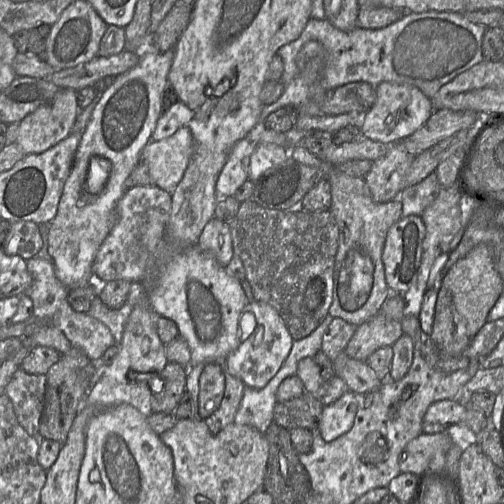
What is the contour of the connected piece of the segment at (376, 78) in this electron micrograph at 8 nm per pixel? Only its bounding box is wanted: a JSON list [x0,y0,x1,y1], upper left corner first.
[258,11,487,125]

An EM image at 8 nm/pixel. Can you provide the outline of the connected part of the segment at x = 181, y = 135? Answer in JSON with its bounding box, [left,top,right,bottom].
[140,127,194,194]

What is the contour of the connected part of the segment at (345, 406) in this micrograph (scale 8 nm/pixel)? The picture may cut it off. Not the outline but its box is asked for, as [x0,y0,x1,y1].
[318,390,358,442]

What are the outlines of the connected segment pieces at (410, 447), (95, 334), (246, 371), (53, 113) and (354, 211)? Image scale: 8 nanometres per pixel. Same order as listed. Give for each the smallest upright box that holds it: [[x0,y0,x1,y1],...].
[[399,433,454,477],[25,254,116,362],[225,300,294,389],[16,89,79,155],[289,143,402,326]]

